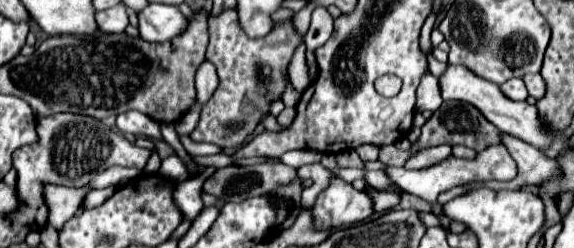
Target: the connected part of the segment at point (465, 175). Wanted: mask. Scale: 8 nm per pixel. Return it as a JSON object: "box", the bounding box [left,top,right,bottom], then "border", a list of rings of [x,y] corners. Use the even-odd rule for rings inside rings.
{"box":[387,144,517,214],"border":[[[497,144],[493,148],[487,148],[485,152],[479,152],[475,160],[463,160],[463,158],[451,156],[449,160],[445,160],[441,164],[435,164],[431,168],[425,168],[425,170],[407,170],[407,168],[389,166],[387,168],[387,174],[405,192],[429,200],[433,204],[433,214],[443,214],[441,206],[437,204],[437,196],[443,190],[449,190],[449,188],[459,186],[459,184],[465,184],[469,180],[513,180],[517,176],[517,162],[509,156],[509,152],[501,144]]]}

